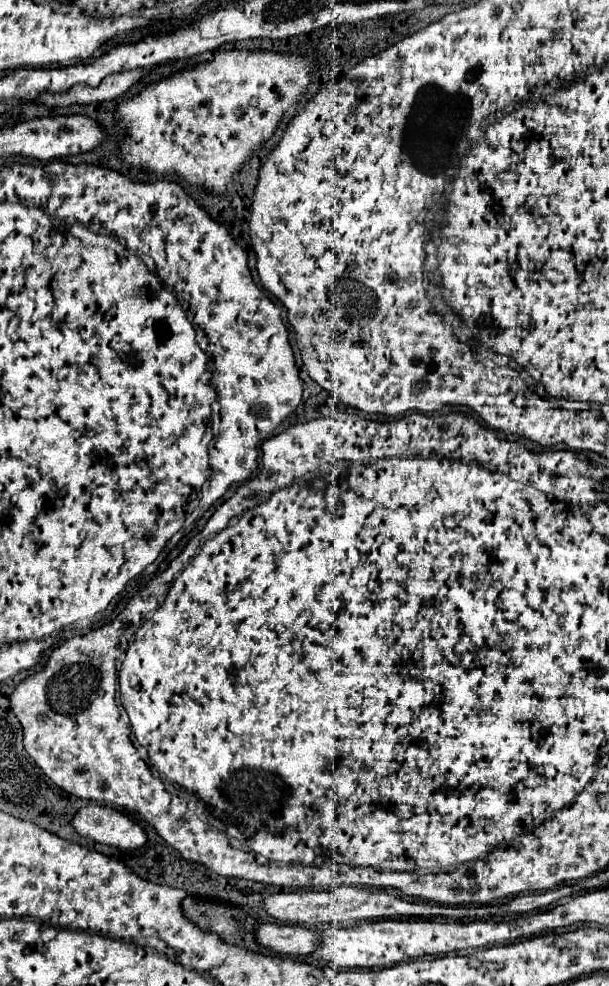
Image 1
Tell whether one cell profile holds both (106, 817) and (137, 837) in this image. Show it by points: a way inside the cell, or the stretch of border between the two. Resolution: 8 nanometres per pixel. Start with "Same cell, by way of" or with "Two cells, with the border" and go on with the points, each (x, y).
Same cell, by way of (110, 835)

